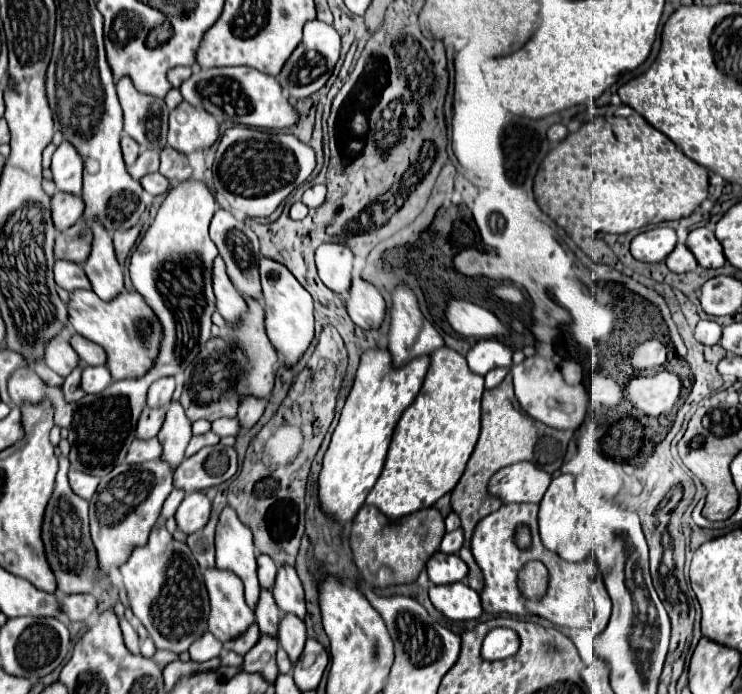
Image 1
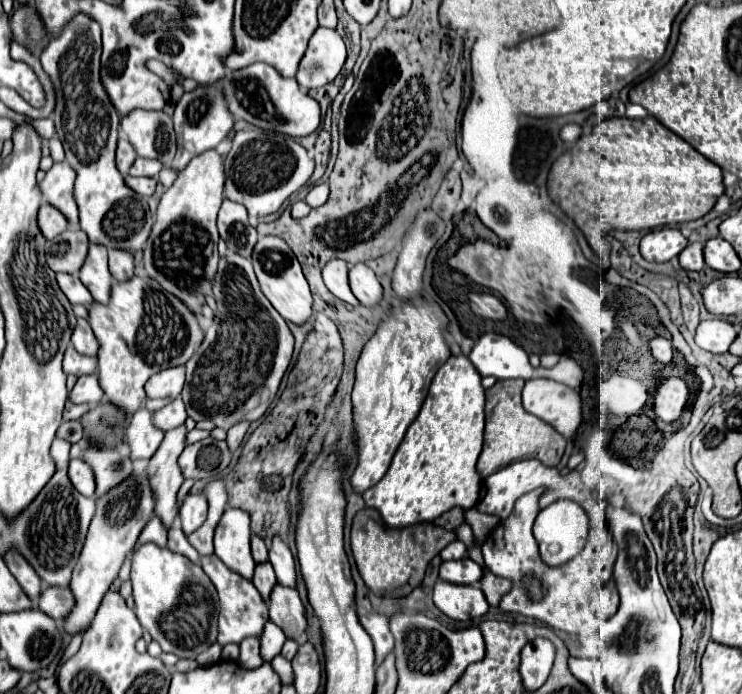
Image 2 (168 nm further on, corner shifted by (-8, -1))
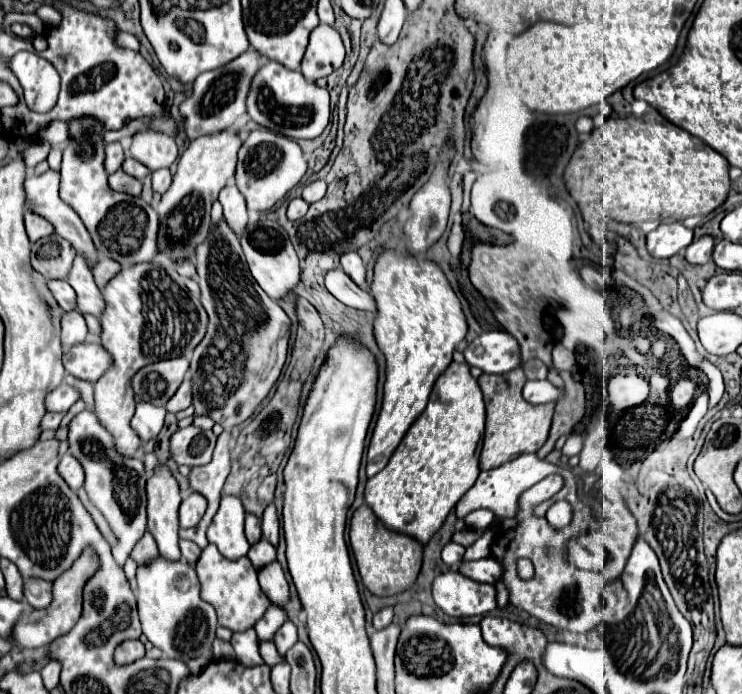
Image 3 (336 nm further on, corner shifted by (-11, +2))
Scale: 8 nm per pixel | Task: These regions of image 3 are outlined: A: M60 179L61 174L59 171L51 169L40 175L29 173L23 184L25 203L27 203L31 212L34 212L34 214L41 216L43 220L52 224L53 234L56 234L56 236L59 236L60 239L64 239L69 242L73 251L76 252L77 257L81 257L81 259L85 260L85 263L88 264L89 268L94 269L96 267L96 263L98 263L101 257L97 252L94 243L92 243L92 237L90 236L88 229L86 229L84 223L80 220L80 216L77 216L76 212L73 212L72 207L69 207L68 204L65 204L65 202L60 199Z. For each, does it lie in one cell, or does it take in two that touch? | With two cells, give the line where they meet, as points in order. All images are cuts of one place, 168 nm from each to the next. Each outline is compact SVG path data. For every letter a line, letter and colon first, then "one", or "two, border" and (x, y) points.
A: one

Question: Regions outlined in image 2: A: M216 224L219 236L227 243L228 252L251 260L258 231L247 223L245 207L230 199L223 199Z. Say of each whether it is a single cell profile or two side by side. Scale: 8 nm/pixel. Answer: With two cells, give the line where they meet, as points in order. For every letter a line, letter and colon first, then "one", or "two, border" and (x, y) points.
A: one

